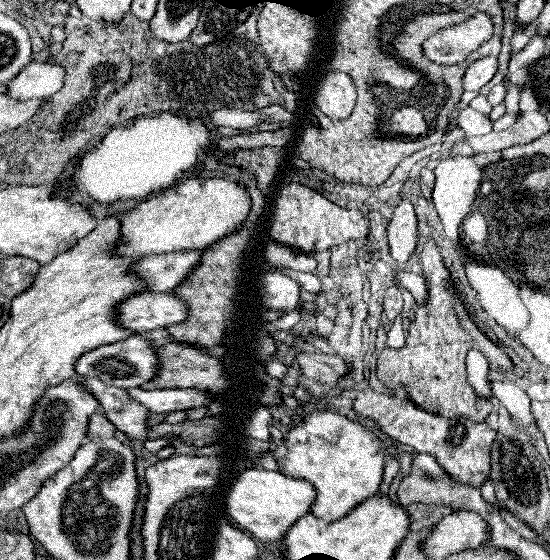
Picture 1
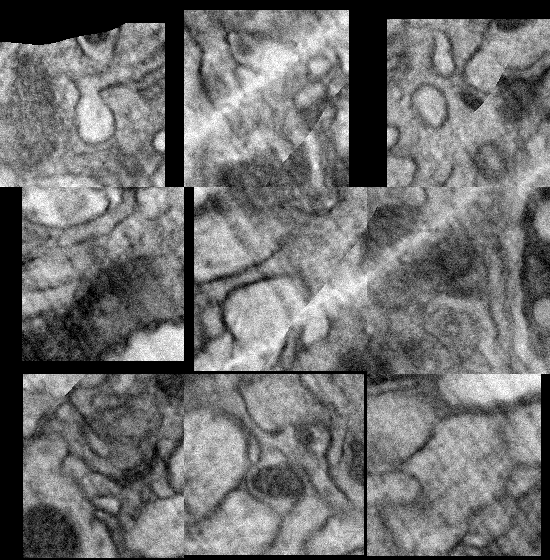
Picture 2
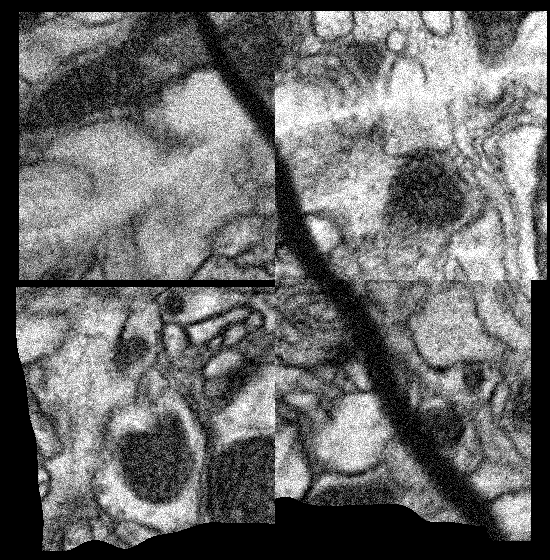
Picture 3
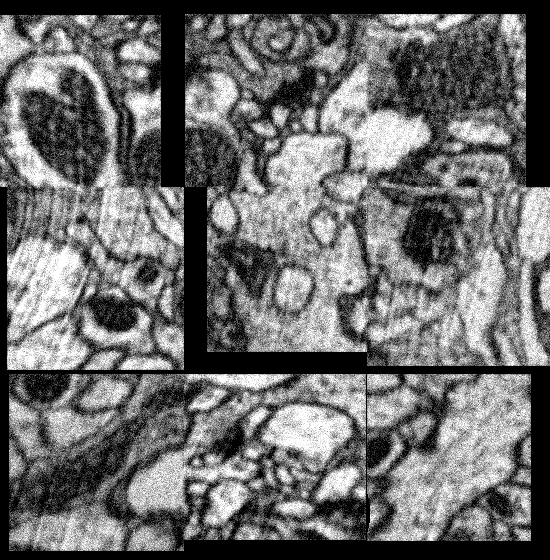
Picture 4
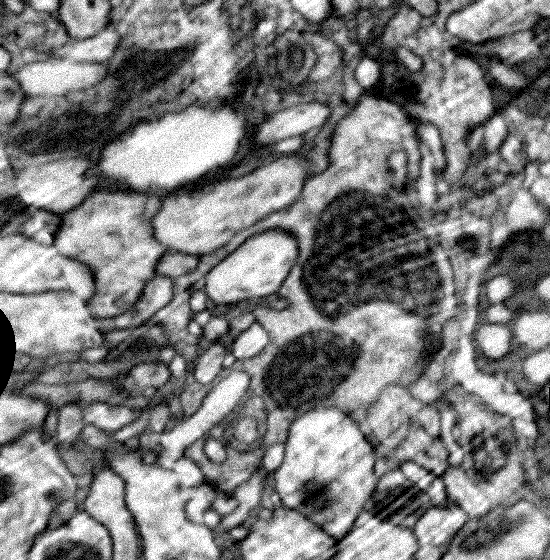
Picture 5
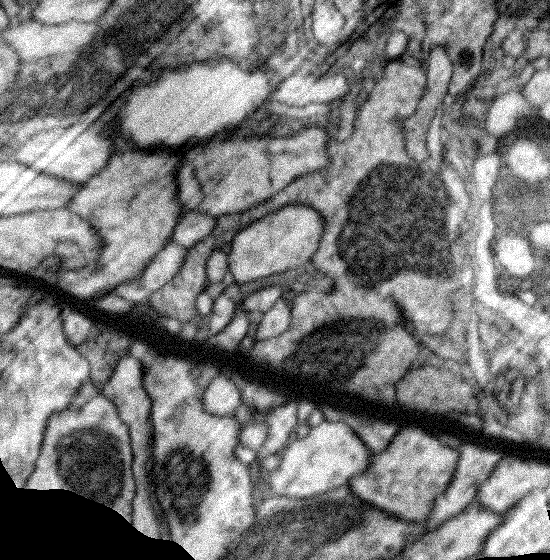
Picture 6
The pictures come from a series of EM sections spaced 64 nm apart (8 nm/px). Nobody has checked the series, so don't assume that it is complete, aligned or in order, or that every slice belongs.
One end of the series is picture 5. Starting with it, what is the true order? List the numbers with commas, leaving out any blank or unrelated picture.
5, 6, 2, 3, 4, 1

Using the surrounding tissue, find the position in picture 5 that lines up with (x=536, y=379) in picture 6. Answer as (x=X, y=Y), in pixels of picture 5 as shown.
(x=510, y=457)

